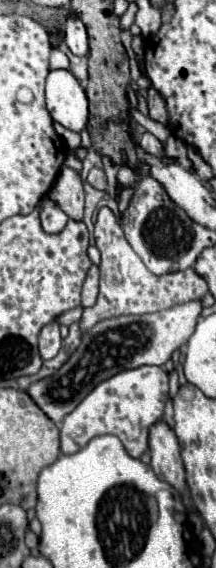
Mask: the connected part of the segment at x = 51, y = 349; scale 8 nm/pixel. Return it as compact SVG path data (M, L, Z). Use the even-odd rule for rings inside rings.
M53 321L45 325L39 333L39 353L43 359L53 359L61 349L61 335L59 335L59 325Z

